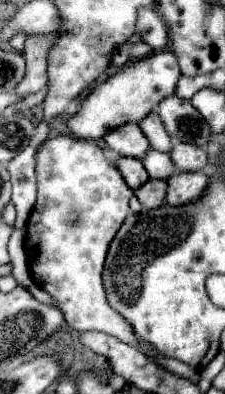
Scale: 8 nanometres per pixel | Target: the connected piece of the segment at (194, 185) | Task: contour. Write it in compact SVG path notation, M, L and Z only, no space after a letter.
M175 172L175 176L169 176L165 202L171 206L193 202L203 194L205 186L207 186L205 172Z

